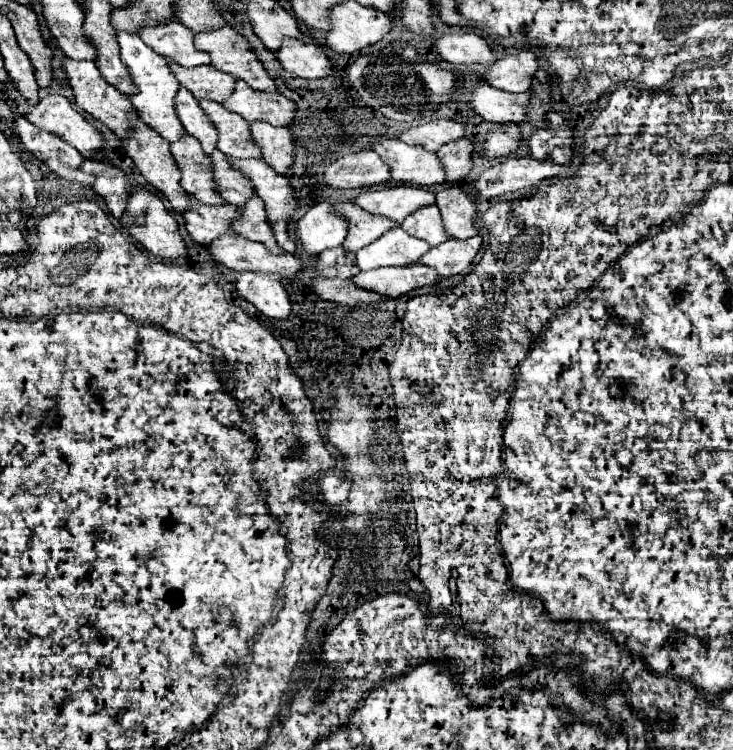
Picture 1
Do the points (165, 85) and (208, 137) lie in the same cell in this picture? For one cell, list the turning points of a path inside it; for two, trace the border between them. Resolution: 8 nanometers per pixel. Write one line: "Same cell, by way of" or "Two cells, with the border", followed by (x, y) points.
Two cells, with the border (180, 88), (175, 97), (175, 103), (177, 115), (185, 128), (186, 134)

